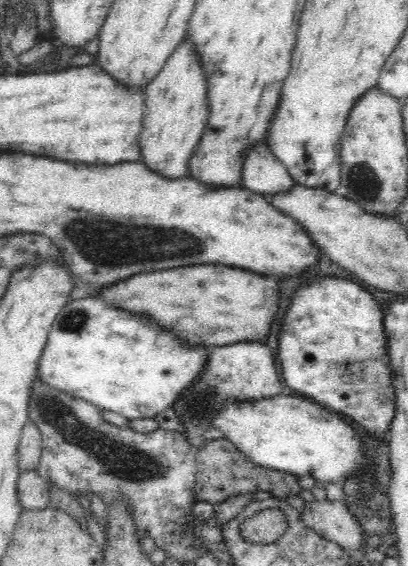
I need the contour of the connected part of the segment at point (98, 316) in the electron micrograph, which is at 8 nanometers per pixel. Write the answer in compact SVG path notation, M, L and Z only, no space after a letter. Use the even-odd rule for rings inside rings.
M92 295L68 301L56 315L40 354L35 377L52 389L88 401L101 410L116 412L124 418L153 418L158 412L172 406L172 400L176 400L184 388L188 388L192 380L204 370L206 360L206 347L194 348L161 328L150 317L112 307Z

